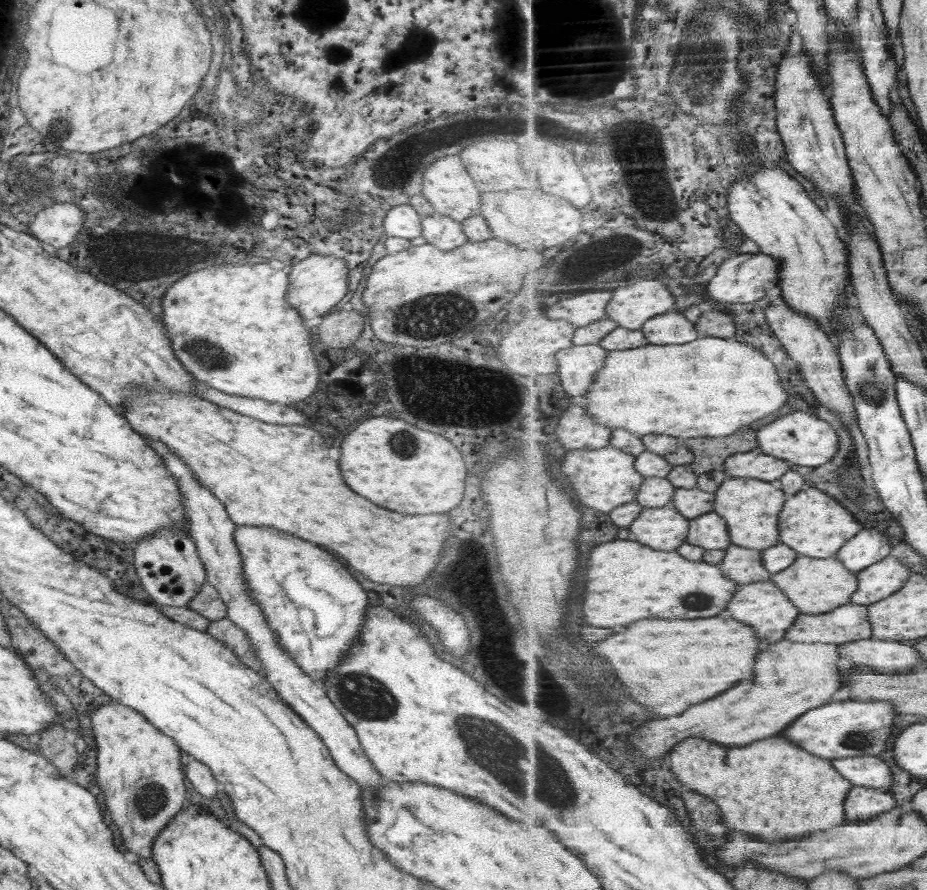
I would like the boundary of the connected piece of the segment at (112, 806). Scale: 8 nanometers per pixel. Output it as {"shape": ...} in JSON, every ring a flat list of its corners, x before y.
{"shape":[[120,703,104,704,92,714,92,732,97,744,97,781,112,820,118,824,126,848,150,859,156,835,186,802,181,750,140,711]]}

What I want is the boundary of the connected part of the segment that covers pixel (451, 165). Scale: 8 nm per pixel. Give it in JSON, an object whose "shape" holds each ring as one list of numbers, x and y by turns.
{"shape":[[448,156,448,158,434,160,426,168,423,178,421,194,429,200,430,205,436,212,449,216,452,220,458,222,462,222,464,218,474,216,474,214,480,214,480,192,474,186,470,174,464,170,458,156]]}

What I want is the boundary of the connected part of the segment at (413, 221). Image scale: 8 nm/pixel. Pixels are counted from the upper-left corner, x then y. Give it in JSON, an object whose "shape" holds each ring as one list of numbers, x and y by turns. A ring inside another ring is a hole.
{"shape":[[402,204,388,210,383,226,386,237,407,238,413,240,421,236,422,217,409,204]]}

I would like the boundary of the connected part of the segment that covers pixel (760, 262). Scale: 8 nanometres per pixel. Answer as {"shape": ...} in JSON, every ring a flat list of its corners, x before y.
{"shape":[[756,248,728,259,709,284,705,306,715,307,718,302,740,304,762,300,770,290,779,286,781,264,776,257,766,255]]}

